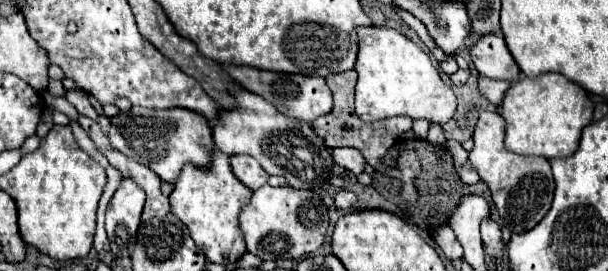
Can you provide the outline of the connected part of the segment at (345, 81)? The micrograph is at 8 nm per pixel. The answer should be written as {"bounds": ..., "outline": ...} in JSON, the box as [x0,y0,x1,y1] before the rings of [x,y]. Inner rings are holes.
{"bounds":[311,70,411,174],"outline":[[[345,70],[345,72],[337,72],[337,74],[329,74],[327,78],[327,86],[333,92],[335,98],[335,106],[327,116],[317,118],[311,126],[315,130],[315,134],[319,134],[323,138],[323,142],[329,148],[337,148],[337,146],[349,146],[349,148],[357,148],[361,150],[361,154],[365,156],[365,160],[377,170],[387,174],[391,168],[383,162],[387,150],[393,146],[395,136],[411,130],[411,118],[409,116],[395,116],[395,118],[387,118],[387,120],[377,120],[377,122],[363,122],[357,118],[355,108],[353,108],[353,90],[355,90],[355,82],[357,82],[357,72],[355,70]]]}

